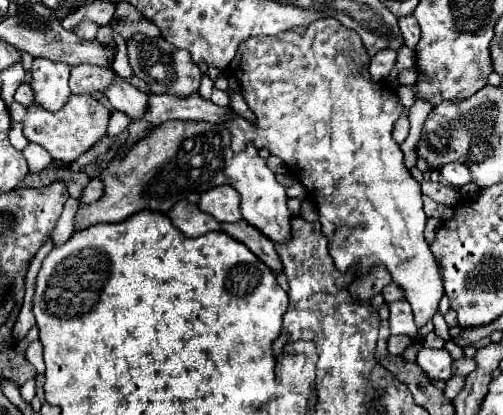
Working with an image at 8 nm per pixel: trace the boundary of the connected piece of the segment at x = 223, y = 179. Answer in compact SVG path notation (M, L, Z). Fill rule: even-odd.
M169 120L167 124L159 124L147 130L147 136L137 140L125 156L115 156L99 174L99 180L103 182L103 196L93 204L79 204L79 210L75 214L75 232L81 228L89 228L91 224L103 224L103 222L123 222L131 214L139 210L157 210L167 212L171 206L181 200L189 198L195 192L205 192L207 188L229 184L241 194L241 216L251 226L255 226L259 232L263 232L273 242L285 242L291 236L291 214L287 210L287 194L285 188L277 182L275 174L267 168L265 158L259 156L259 150L253 144L247 144L245 150L233 152L231 150L231 134L215 124L209 122L183 122L183 120Z

